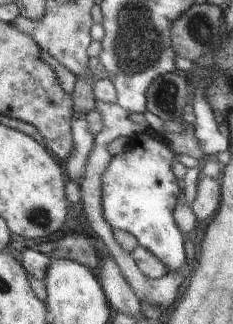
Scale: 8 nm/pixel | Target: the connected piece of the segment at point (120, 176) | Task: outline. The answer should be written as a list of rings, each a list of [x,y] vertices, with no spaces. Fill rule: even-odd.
[[[148,128],[143,133],[134,135],[134,142],[130,150],[113,156],[106,172],[102,175],[101,203],[105,221],[114,229],[132,233],[140,246],[155,254],[167,266],[167,273],[180,271],[187,262],[184,252],[186,237],[176,224],[173,209],[181,201],[181,189],[178,187],[177,178],[172,173],[172,162],[176,154],[164,142],[163,133],[157,133]]]

